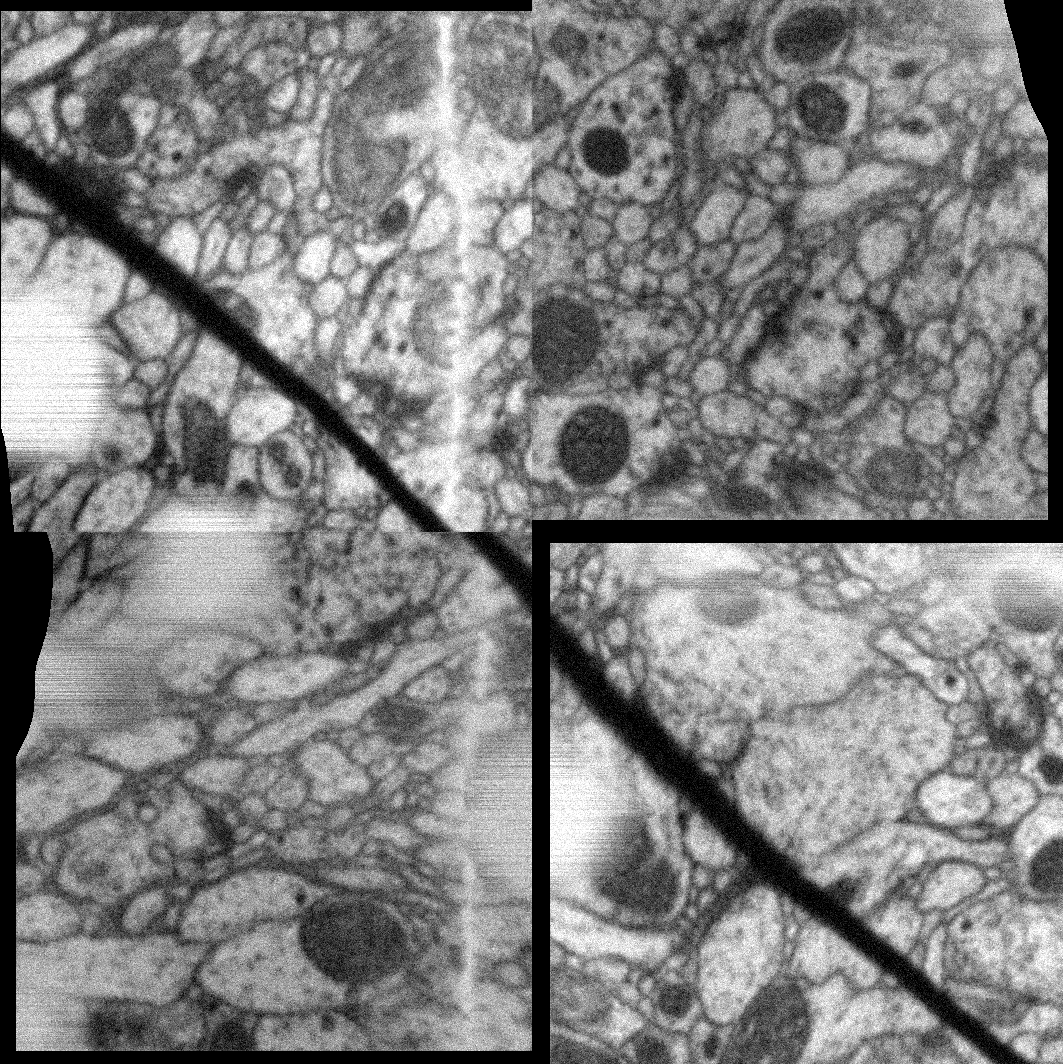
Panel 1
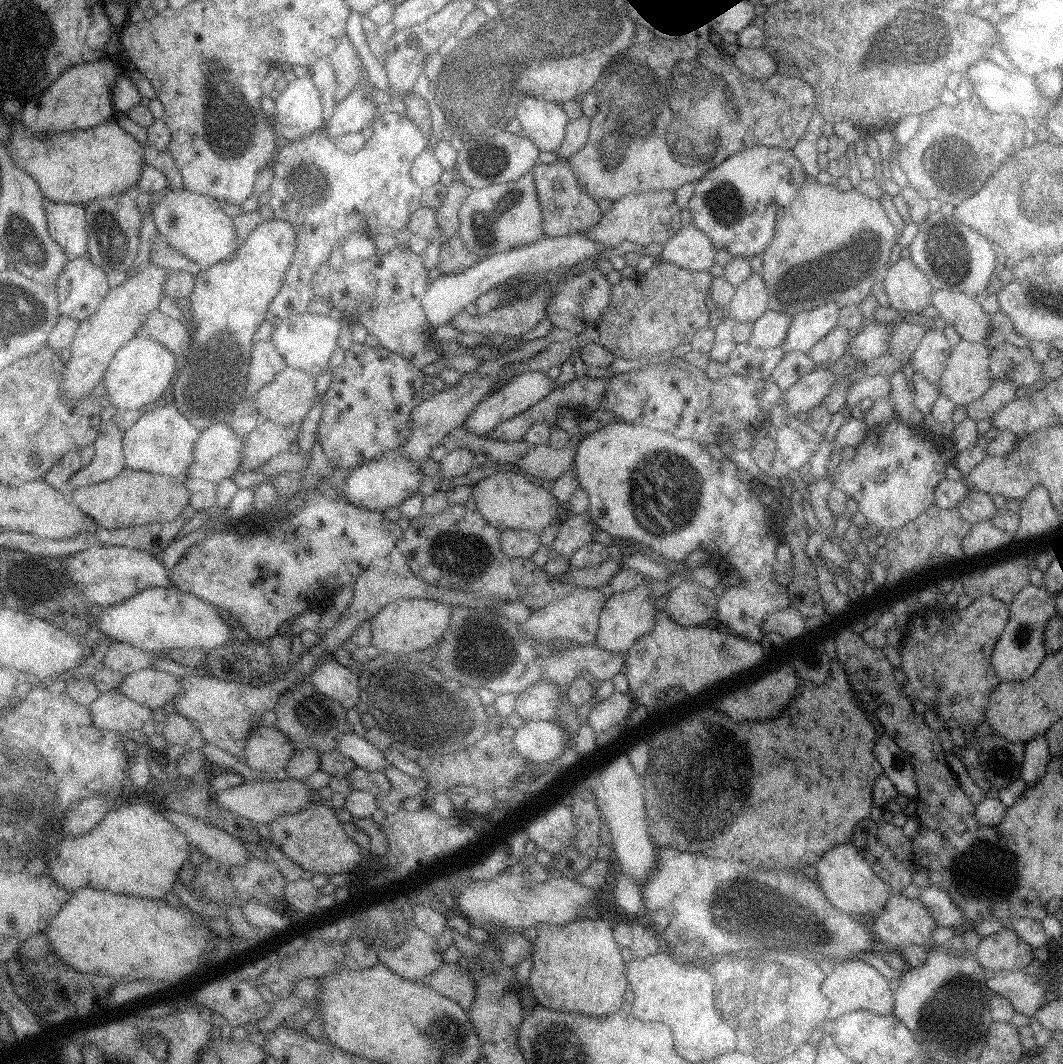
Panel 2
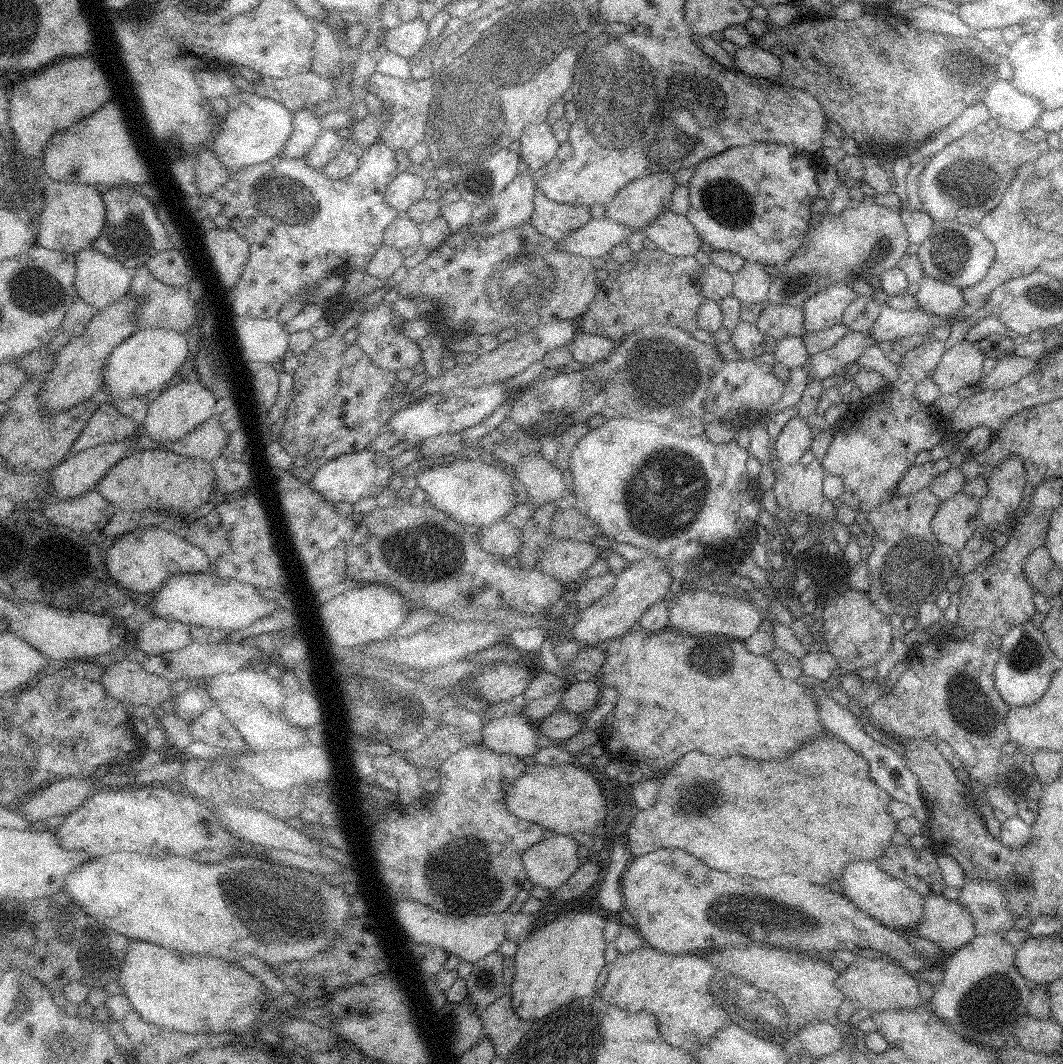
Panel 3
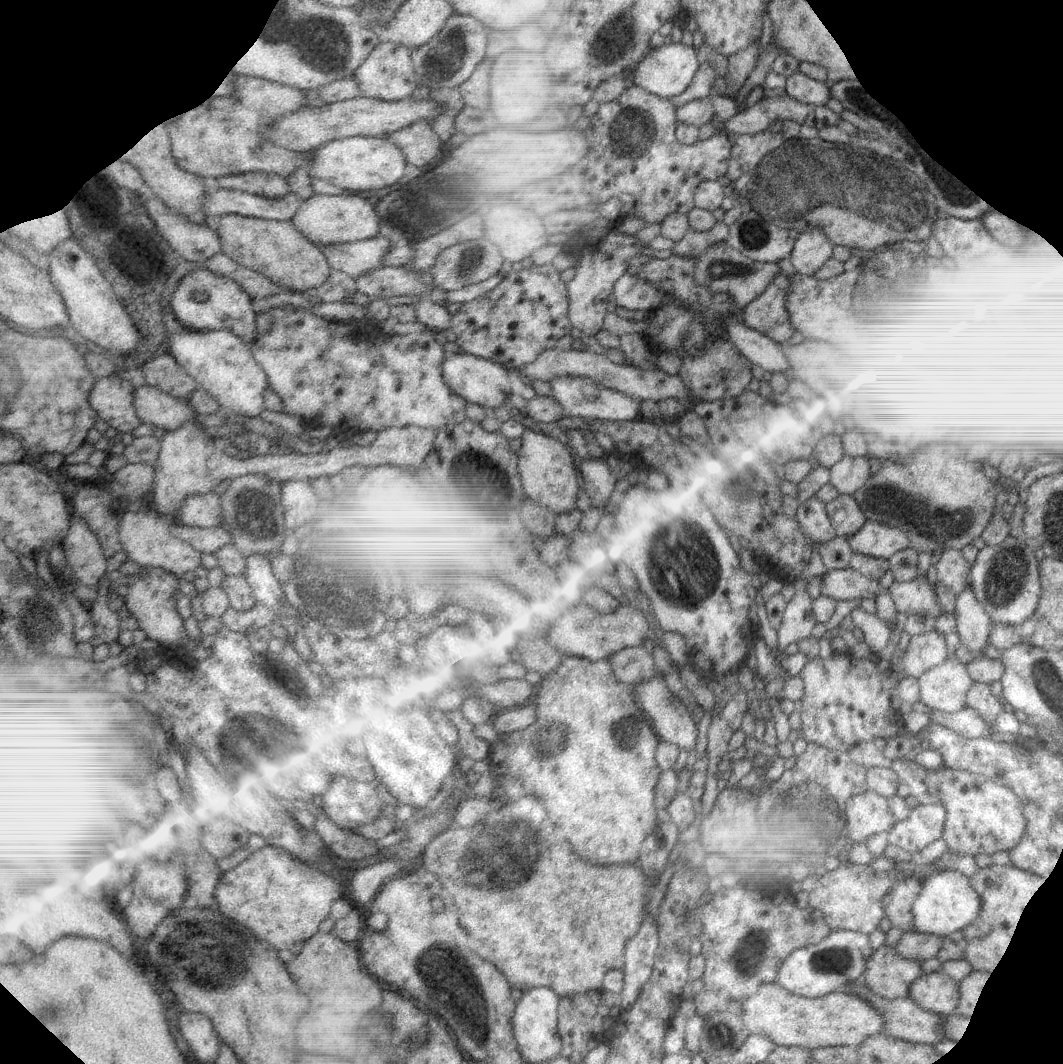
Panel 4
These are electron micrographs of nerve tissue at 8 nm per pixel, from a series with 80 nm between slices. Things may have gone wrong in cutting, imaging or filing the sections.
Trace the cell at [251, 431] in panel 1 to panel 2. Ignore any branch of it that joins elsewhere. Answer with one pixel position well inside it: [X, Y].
[307, 341]

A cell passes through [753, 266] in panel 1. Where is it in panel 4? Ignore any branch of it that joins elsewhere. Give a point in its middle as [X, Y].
[849, 584]

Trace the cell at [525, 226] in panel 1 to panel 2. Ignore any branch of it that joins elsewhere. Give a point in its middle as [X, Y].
[447, 297]

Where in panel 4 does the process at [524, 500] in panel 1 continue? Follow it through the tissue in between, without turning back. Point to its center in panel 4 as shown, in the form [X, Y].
[598, 481]

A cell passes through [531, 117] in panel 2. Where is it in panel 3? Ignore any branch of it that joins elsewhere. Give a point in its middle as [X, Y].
[539, 146]

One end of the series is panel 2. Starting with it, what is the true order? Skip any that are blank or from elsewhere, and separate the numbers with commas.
2, 4, 3, 1

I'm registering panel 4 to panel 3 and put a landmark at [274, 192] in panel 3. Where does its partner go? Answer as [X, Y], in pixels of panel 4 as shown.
[633, 126]

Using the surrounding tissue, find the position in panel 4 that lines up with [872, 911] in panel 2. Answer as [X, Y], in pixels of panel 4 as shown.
[530, 1053]

